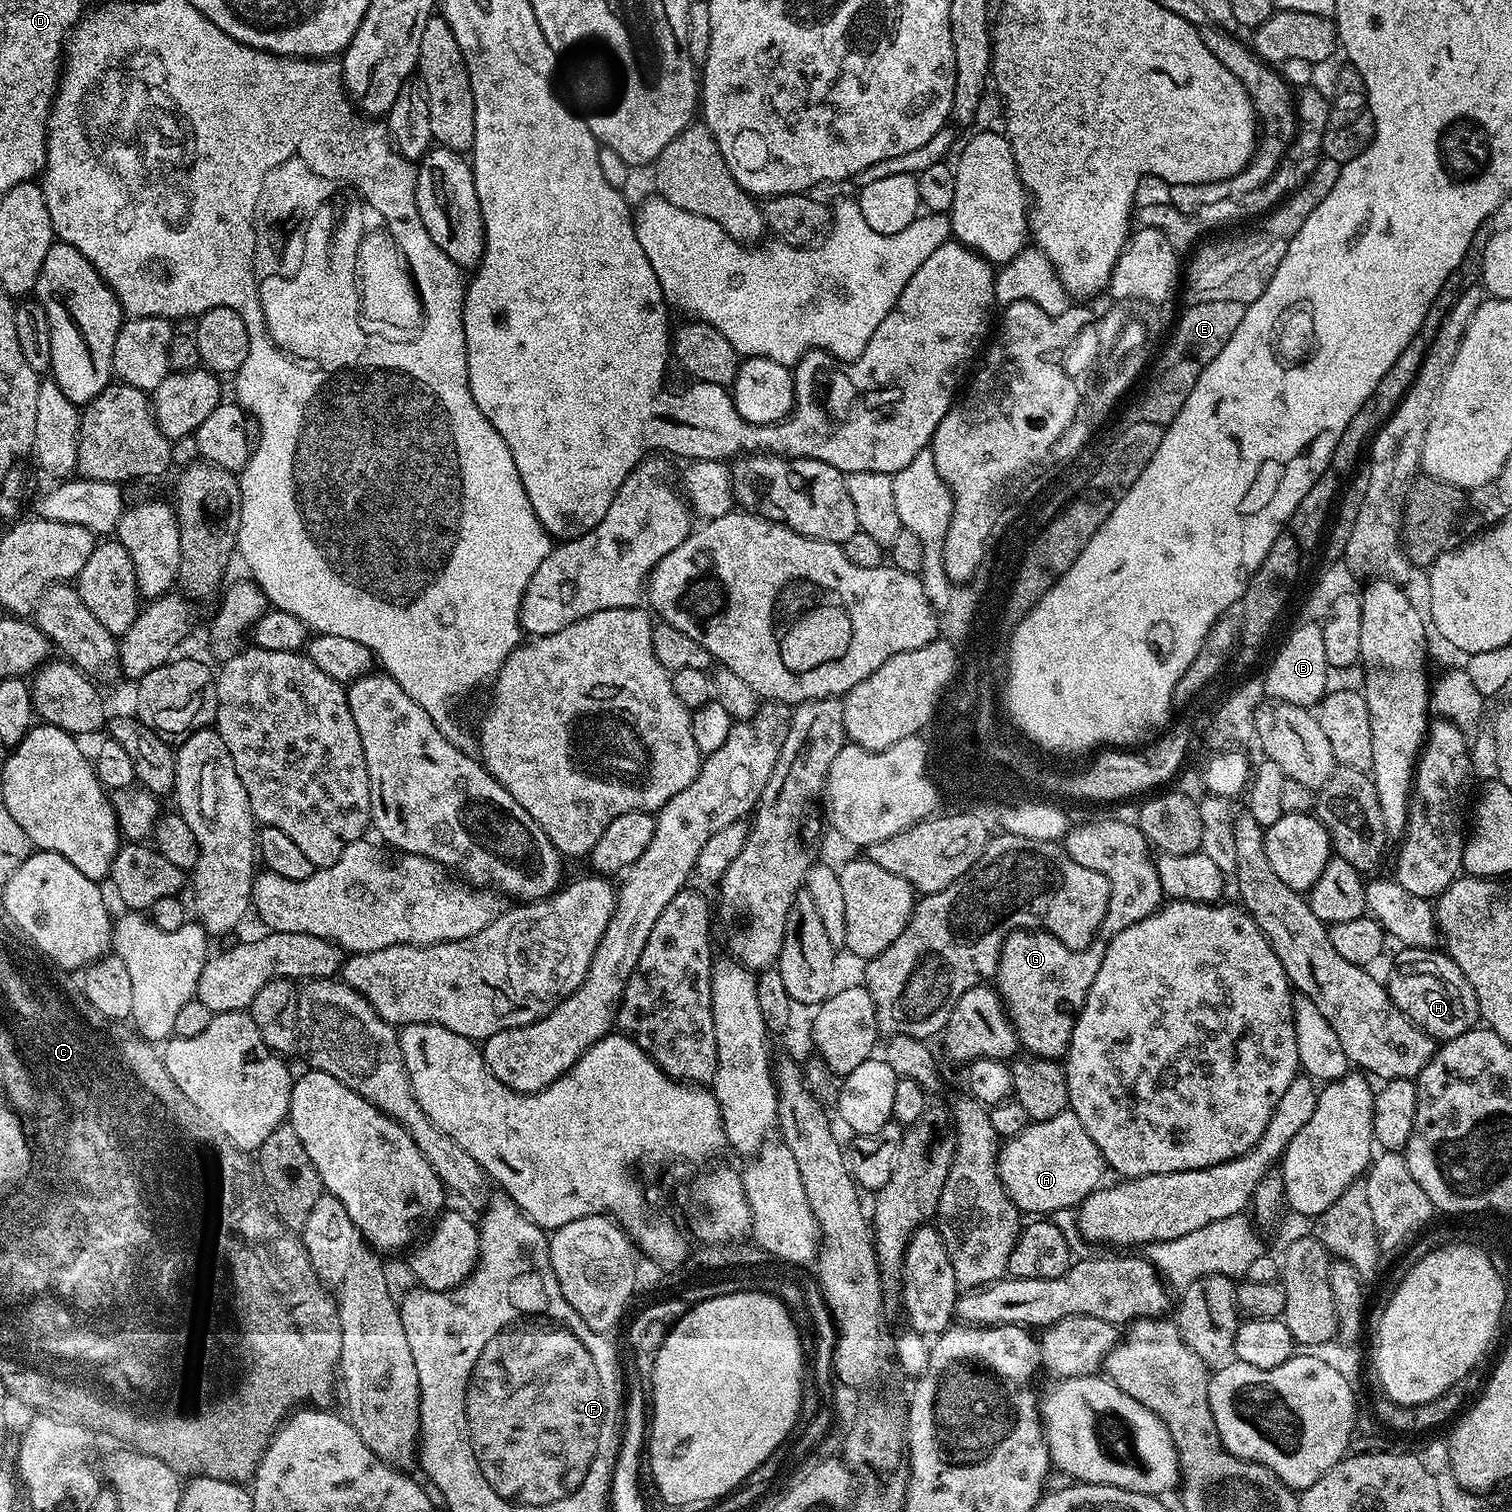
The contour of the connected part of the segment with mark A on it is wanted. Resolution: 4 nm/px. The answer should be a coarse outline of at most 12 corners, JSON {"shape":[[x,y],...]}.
{"shape":[[1065,1110],[1003,1141],[1021,1213],[1075,1209],[1101,1187],[1094,1138]]}

